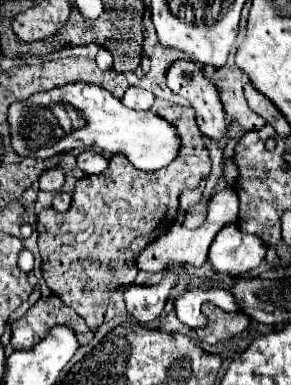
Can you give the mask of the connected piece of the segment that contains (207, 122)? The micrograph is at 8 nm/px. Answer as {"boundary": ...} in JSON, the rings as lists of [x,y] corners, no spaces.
{"boundary":[[[179,59],[169,65],[165,73],[167,87],[185,97],[197,111],[197,125],[203,135],[221,139],[227,131],[225,109],[217,85],[203,75],[203,67],[195,61]]]}

